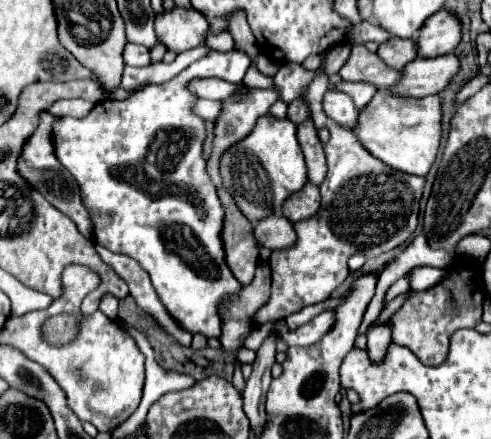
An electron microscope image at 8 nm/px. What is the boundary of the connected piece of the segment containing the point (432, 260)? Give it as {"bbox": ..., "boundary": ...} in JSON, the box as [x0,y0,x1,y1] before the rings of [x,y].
{"bbox":[359,234,459,336],"boundary":[[[423,234],[417,236],[407,248],[403,248],[403,250],[399,252],[399,256],[397,256],[397,258],[383,270],[383,274],[379,276],[377,288],[375,288],[375,296],[373,296],[373,300],[369,302],[369,308],[367,308],[365,316],[363,316],[363,322],[361,322],[361,328],[359,328],[359,336],[365,334],[367,328],[369,328],[369,324],[379,316],[379,312],[381,312],[381,308],[383,308],[385,292],[389,290],[389,286],[391,286],[397,278],[401,278],[405,272],[409,272],[409,270],[415,268],[415,266],[441,266],[441,268],[445,268],[445,264],[449,264],[449,260],[453,260],[453,264],[455,264],[457,258],[459,258],[457,254],[449,256],[447,252],[431,250],[431,248],[427,246],[427,238],[425,238]]]}

